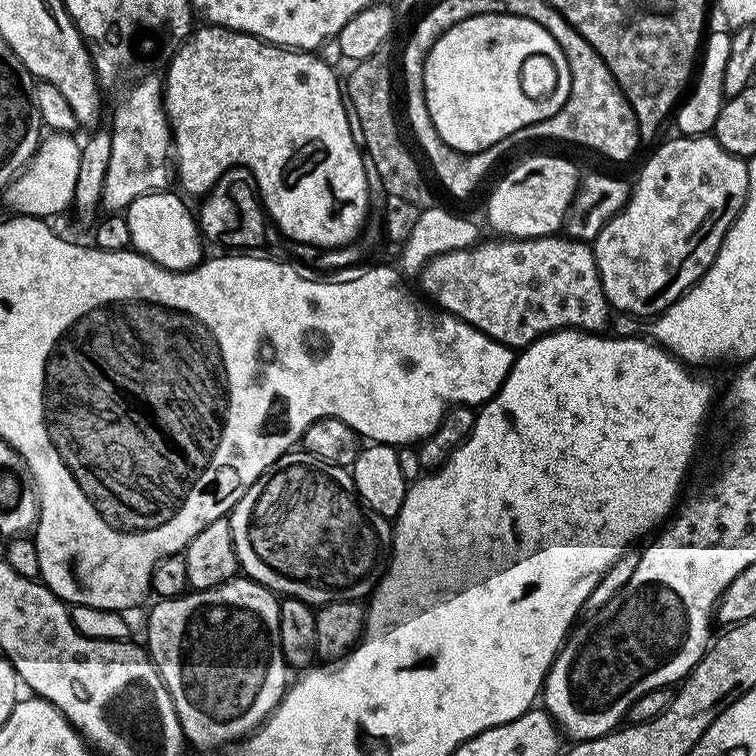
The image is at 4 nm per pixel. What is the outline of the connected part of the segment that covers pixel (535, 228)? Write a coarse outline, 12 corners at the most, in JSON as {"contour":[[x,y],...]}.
{"contour":[[528,156],[496,184],[484,216],[514,240],[563,229],[582,172]]}

